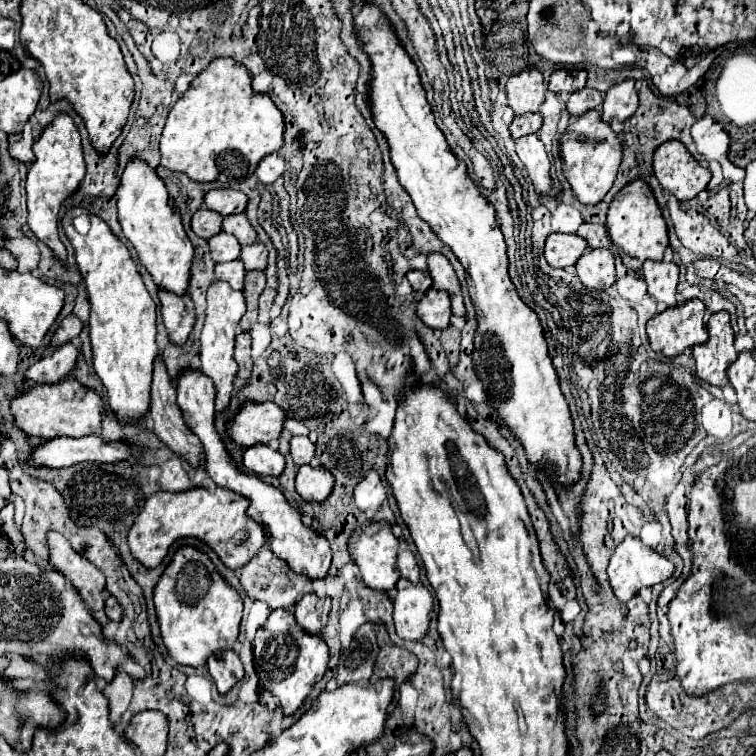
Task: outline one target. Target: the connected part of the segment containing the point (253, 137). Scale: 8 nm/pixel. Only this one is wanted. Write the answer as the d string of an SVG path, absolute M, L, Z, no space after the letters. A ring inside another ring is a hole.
M214 59L170 109L162 139L162 167L182 171L194 181L218 181L232 187L252 177L258 161L278 151L284 141L284 117L272 99L254 93L252 77L234 59Z

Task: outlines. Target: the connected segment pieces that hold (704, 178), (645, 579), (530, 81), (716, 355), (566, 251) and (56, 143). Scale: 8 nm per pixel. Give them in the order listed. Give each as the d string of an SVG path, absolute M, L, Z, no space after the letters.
M680 141L662 143L654 151L652 167L660 187L674 193L680 201L694 199L710 181L710 169L702 167Z
M626 537L612 553L612 559L608 565L608 577L610 577L612 591L618 597L618 601L622 601L622 603L630 601L634 595L638 595L638 591L642 587L654 587L654 585L666 581L672 575L672 571L674 571L674 565L666 557L658 555L654 549L646 547L636 537Z
M532 69L510 77L510 81L506 83L506 93L508 93L508 105L514 109L516 115L536 113L538 107L544 103L546 93L542 73Z
M726 311L714 313L708 321L708 341L692 347L692 357L696 361L696 375L716 387L728 385L726 369L738 357L734 349L734 331L730 327L730 317Z
M550 233L544 247L544 257L552 267L568 267L574 265L576 259L586 251L586 241L578 235Z
M58 113L54 121L50 121L50 125L36 139L32 149L34 149L36 161L30 163L28 179L26 179L28 225L36 233L36 237L56 253L58 259L64 259L66 249L58 237L58 211L62 201L78 187L78 183L84 179L84 173L86 173L80 133L78 133L78 127L74 125L74 119L68 113Z

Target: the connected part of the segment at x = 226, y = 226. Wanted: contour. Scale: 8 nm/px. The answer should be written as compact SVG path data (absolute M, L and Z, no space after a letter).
M244 213L226 215L224 223L222 223L222 231L234 235L240 241L240 245L250 245L250 243L258 241L256 239L256 231L252 229L252 225L248 223L248 219L246 219Z

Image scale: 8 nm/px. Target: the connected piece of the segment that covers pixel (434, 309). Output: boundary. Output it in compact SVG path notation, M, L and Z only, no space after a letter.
M428 289L424 297L416 305L416 315L422 319L424 325L432 329L446 329L450 323L450 299L446 291Z

